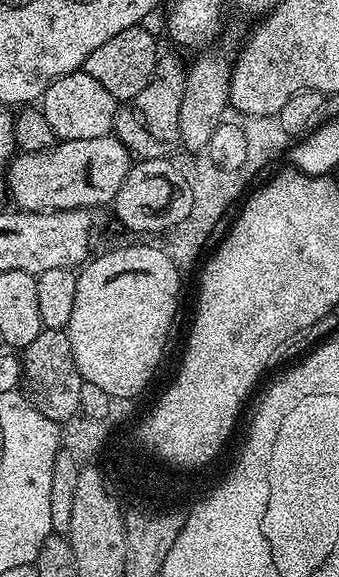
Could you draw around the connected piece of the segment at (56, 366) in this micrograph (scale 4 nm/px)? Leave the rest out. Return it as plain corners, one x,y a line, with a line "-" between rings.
44,328
22,352
22,384
32,405
46,418
68,422
80,412
80,371
76,369
67,331

